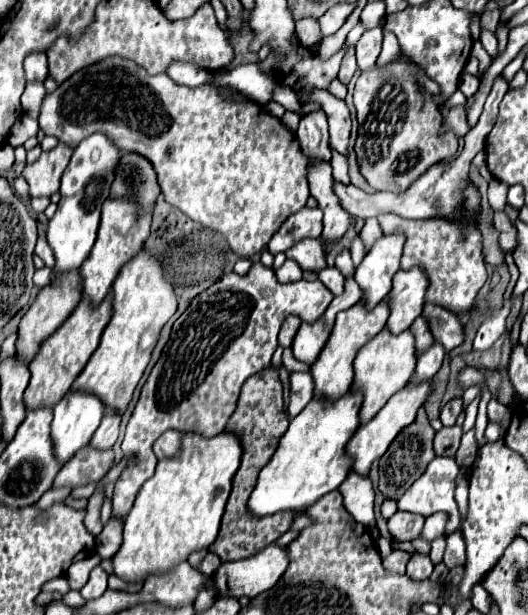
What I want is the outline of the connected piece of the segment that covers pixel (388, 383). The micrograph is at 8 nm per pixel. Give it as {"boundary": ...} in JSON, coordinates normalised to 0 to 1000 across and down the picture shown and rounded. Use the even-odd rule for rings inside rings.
{"boundary":[[[723,535],[712,548],[705,548],[674,577],[670,584],[670,636],[689,639],[689,659],[682,668],[686,691],[708,678],[712,668],[723,665],[723,659],[765,629],[765,620],[773,620],[788,597],[788,564],[780,538],[769,535],[758,545],[735,541],[735,535]]]}

